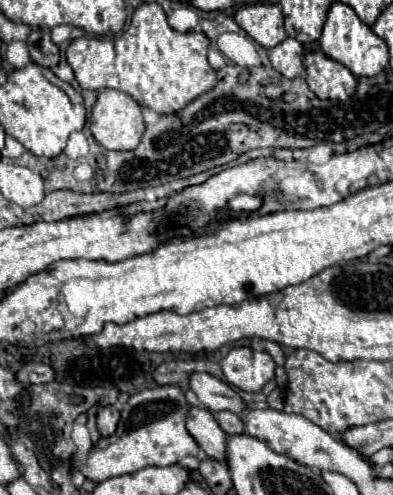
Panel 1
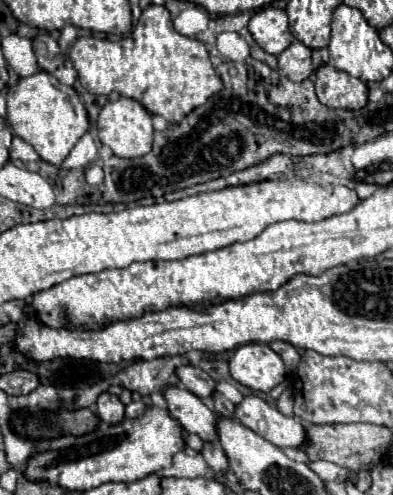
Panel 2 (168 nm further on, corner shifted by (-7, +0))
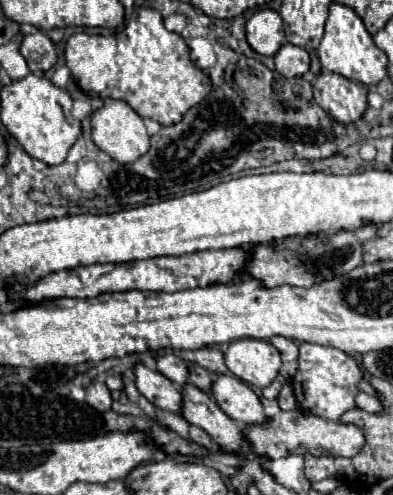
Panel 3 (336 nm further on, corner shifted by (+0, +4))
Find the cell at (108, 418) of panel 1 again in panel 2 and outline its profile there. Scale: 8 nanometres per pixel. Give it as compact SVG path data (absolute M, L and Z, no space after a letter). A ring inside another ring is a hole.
M102 393L98 397L98 417L104 421L104 423L110 423L110 425L118 425L122 419L124 419L124 405L122 401L116 397L116 395L110 395L110 393Z

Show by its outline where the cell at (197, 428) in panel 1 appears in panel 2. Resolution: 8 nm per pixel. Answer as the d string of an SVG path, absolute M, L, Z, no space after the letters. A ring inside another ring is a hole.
M184 385L166 387L164 391L170 415L184 427L184 431L198 435L202 441L216 441L216 413L208 409L200 397L190 393Z

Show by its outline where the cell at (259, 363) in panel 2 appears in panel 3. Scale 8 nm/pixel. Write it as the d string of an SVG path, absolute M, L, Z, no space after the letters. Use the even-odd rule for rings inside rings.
M237 339L225 353L229 371L253 387L267 387L279 373L279 351L261 339Z

